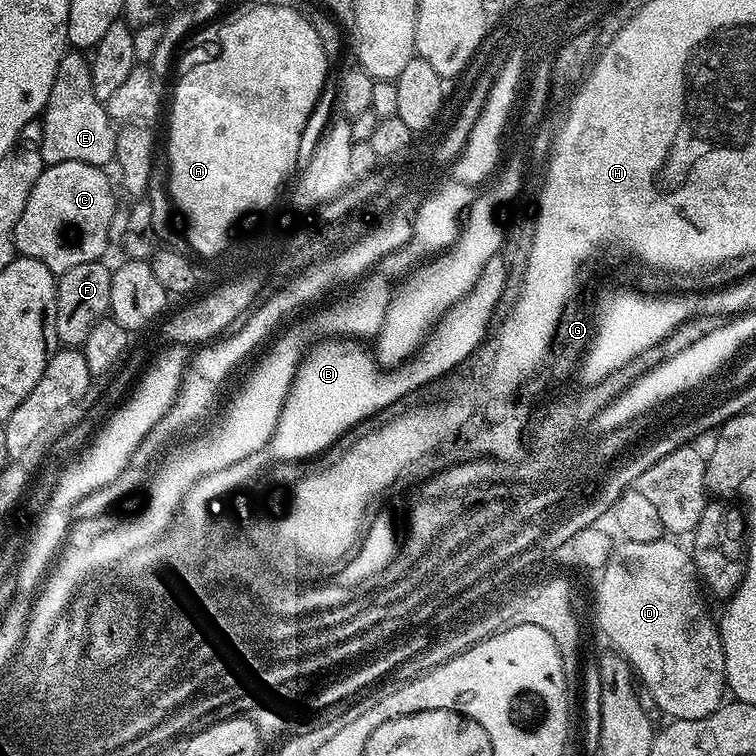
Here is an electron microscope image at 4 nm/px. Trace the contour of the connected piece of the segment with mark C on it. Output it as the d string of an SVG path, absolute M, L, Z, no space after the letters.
M86 162L47 165L38 182L34 182L22 218L18 218L12 231L17 253L42 262L42 266L57 274L74 270L82 262L103 261L104 251L110 248L107 240L110 222L118 209L106 173L104 168L95 168Z

